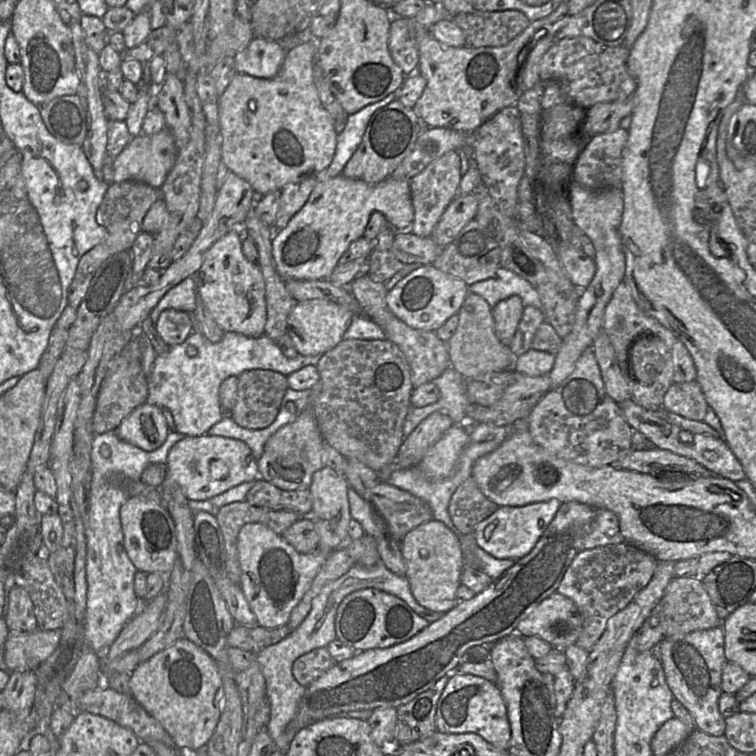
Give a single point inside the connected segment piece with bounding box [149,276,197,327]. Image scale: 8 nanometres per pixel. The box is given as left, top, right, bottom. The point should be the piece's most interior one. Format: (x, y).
(183, 297)

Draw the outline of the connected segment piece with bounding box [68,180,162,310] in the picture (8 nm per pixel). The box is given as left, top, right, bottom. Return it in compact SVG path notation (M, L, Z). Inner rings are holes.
M140 181L113 182L97 210L97 223L108 232L107 238L86 252L79 260L74 278L68 288L68 304L78 309L90 282L101 264L110 256L131 249L136 237L143 231L142 222L151 205L161 198L160 189Z

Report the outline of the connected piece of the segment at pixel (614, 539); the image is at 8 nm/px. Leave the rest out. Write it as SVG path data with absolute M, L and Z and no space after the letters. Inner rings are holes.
M597 509L592 529L584 539L583 550L619 544L623 541L617 515L610 510Z

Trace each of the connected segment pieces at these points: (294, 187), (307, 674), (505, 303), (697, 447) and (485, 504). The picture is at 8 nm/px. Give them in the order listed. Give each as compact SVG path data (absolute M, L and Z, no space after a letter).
M308 176L299 182L285 185L280 191L279 209L273 224L274 230L284 228L309 198L319 176Z
M326 647L316 648L293 662L292 675L300 685L307 687L335 664Z
M511 296L500 301L493 309L495 334L500 342L508 346L513 340L523 313L523 303L519 296Z
M632 398L618 404L621 412L635 431L641 433L653 447L668 450L683 457L696 461L712 474L727 478L733 482L745 480L746 474L736 456L729 448L723 436L694 434L683 430L668 418L668 413L662 407L659 409L646 409L636 403Z
M472 476L464 480L451 496L448 512L460 533L471 534L475 526L493 514L499 506L479 489Z

